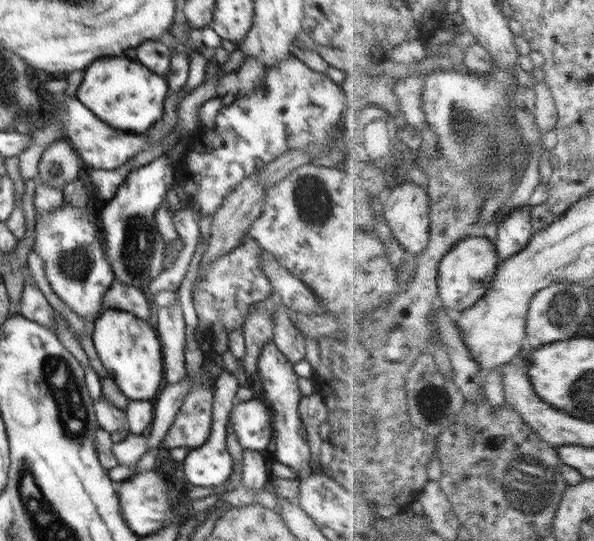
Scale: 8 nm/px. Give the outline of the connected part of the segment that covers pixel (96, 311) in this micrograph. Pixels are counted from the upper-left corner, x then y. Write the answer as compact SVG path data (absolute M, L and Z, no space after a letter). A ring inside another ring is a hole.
M63 202L48 215L36 215L32 249L42 258L45 278L52 291L91 326L103 313L104 294L115 280L104 254L103 233L97 212L86 213L84 209Z

